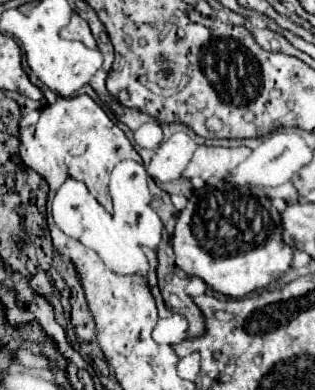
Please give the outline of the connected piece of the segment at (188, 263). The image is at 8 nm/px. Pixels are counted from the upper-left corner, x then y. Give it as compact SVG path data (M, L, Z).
M225 183L223 187L205 185L189 197L187 207L177 219L171 245L175 251L175 265L189 277L201 277L217 293L229 297L243 297L255 289L269 285L291 269L293 247L285 245L281 235L281 213L271 205L271 199L265 193L253 193L247 187L235 187L231 183Z

